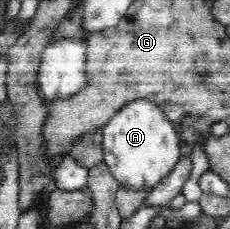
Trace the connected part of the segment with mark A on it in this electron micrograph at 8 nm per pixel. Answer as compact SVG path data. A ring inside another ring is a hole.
M141 97L127 102L101 130L103 162L119 182L119 187L152 189L175 167L181 157L181 143L174 123L151 99Z

